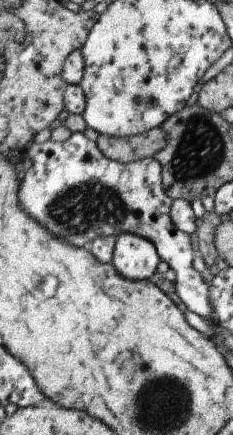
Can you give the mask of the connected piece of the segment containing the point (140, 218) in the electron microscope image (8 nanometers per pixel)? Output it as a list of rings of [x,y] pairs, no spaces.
[[[82,132],[72,134],[63,142],[47,140],[45,143],[33,143],[25,151],[33,162],[32,167],[25,172],[23,183],[19,187],[19,201],[27,215],[37,215],[37,223],[43,225],[49,233],[71,243],[75,247],[88,248],[90,241],[96,237],[117,237],[121,232],[129,232],[153,243],[161,261],[170,265],[176,273],[174,286],[181,301],[188,307],[188,311],[214,322],[214,309],[210,302],[208,283],[205,283],[201,274],[193,267],[192,261],[195,252],[191,248],[190,235],[178,230],[170,218],[172,199],[167,195],[162,184],[162,165],[153,158],[145,158],[122,164],[109,159],[98,148],[97,142],[89,140]]]

